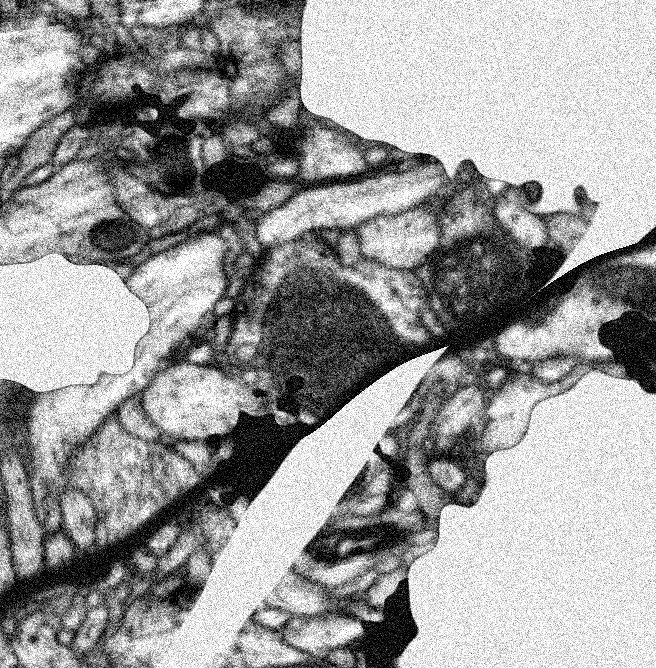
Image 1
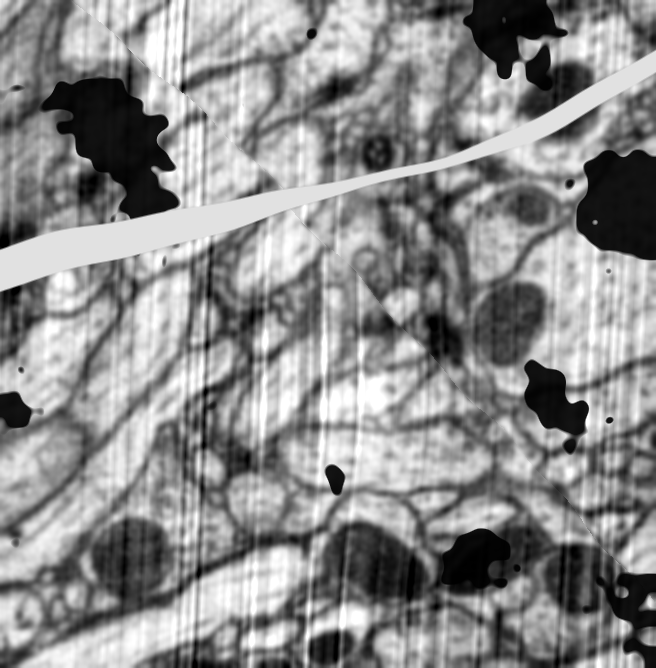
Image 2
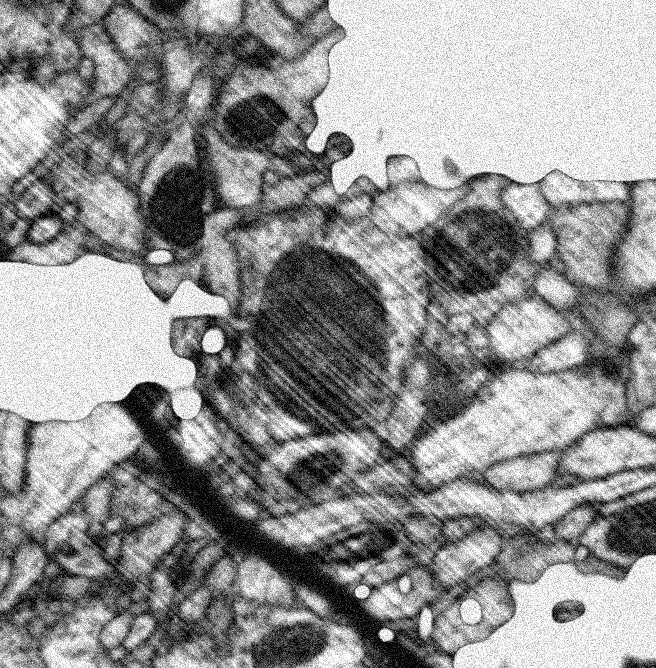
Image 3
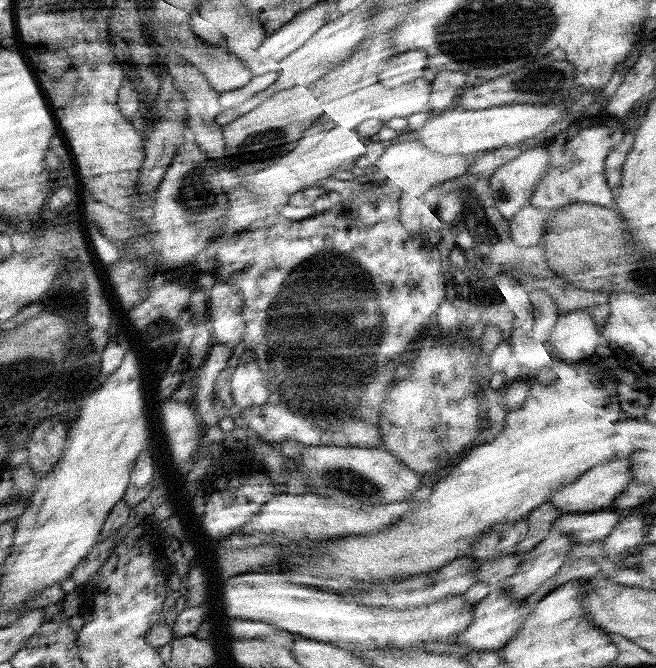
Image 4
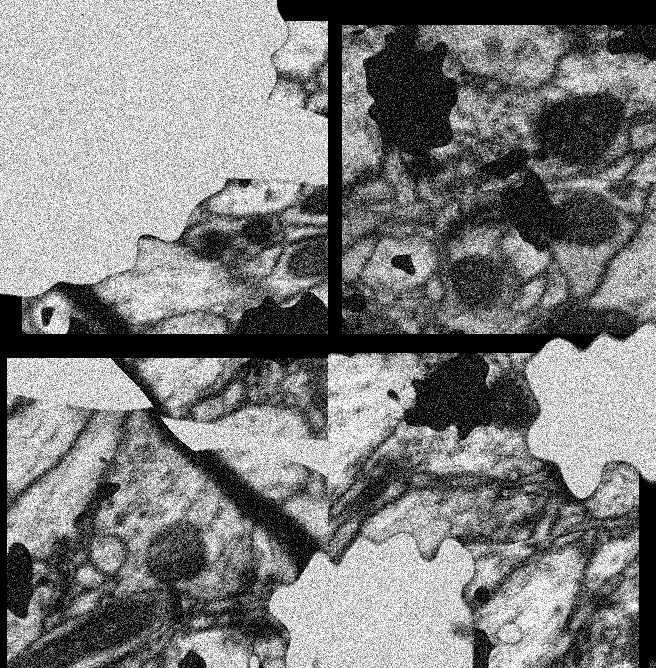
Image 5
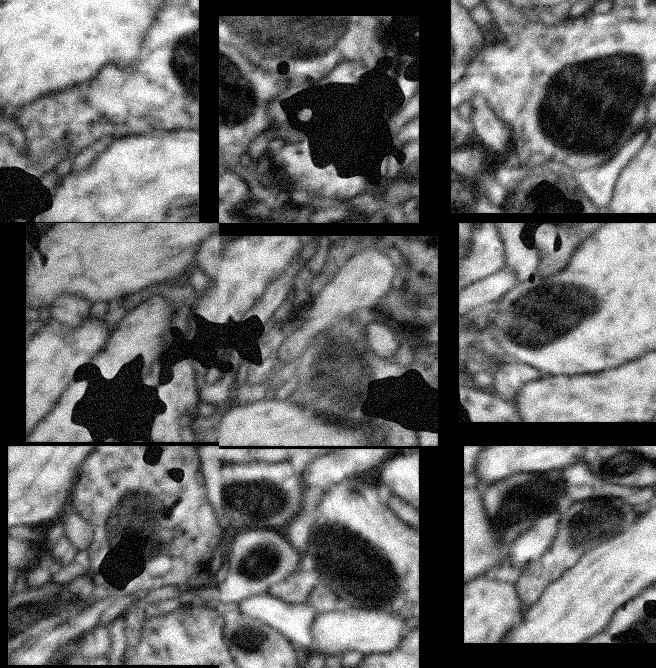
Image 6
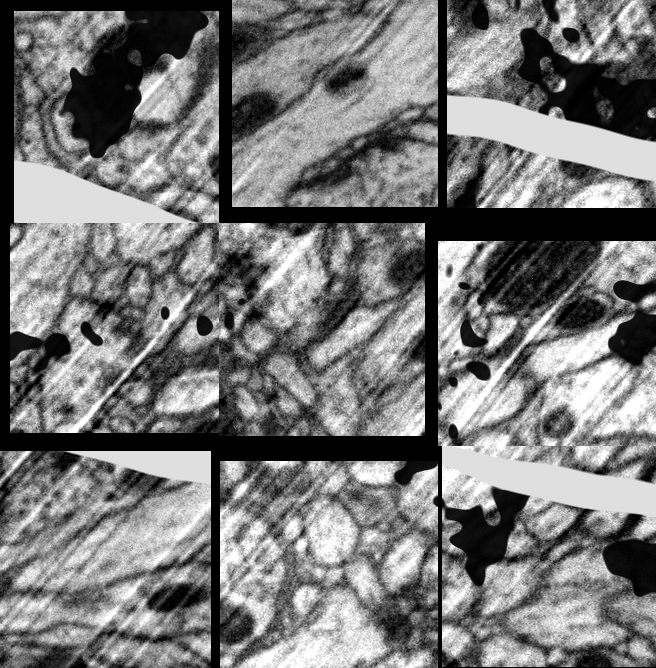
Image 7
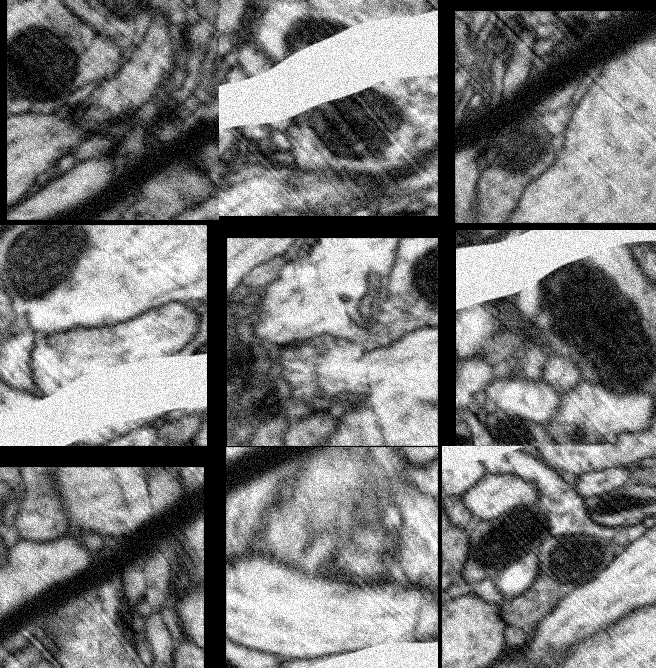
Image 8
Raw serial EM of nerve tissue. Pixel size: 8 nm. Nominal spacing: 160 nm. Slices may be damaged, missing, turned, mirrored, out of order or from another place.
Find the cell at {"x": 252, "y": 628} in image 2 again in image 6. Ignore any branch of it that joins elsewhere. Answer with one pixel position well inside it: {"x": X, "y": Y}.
{"x": 290, "y": 621}

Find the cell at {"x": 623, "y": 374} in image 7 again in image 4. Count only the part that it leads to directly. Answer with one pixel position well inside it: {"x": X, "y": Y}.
{"x": 509, "y": 188}

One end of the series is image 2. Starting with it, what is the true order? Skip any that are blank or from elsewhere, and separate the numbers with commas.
2, 8, 6, 5, 1, 3, 4, 7

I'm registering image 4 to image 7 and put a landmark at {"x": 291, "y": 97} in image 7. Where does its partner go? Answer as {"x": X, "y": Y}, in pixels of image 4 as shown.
{"x": 281, "y": 144}

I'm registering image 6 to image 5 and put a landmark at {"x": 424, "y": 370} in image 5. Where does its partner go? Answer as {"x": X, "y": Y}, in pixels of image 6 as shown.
{"x": 120, "y": 15}

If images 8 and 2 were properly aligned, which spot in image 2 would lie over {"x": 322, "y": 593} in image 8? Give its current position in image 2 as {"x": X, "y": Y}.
{"x": 351, "y": 439}

